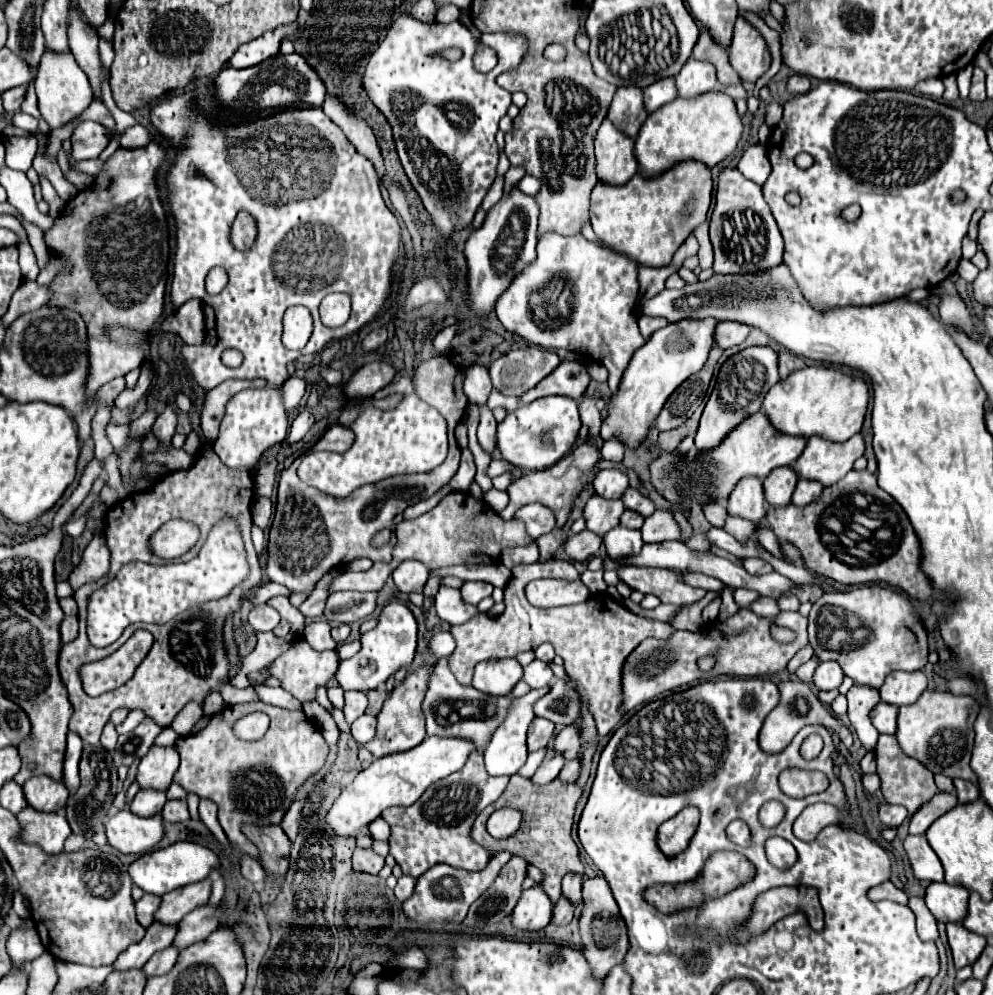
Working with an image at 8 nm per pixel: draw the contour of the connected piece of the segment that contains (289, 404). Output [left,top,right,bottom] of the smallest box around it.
[280,378,306,410]

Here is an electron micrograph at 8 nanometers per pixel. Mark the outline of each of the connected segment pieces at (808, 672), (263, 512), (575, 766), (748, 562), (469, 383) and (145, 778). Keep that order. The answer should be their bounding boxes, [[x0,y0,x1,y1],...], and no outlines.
[[796,656,820,684],[252,498,272,528],[560,758,582,782],[742,558,766,576],[464,366,492,404],[136,746,180,790]]

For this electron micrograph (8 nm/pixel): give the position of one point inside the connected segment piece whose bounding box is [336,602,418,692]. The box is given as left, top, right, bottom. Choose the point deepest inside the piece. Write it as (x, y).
(391, 645)

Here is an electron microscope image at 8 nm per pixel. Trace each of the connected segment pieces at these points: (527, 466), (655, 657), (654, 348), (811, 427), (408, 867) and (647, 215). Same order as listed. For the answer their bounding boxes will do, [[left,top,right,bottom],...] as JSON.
[[496,396,578,470],[622,610,808,710],[600,318,718,448],[762,366,870,442],[382,750,510,878],[590,160,712,266]]

